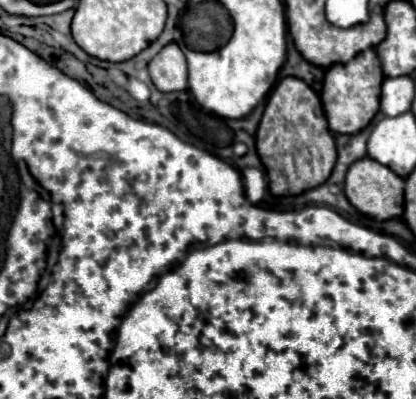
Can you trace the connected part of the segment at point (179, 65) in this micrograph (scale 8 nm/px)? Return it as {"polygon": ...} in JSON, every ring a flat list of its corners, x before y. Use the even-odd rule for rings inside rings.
{"polygon":[[171,42,165,46,151,62,149,74,157,90,161,92,179,92,187,88,187,62,181,48]]}

